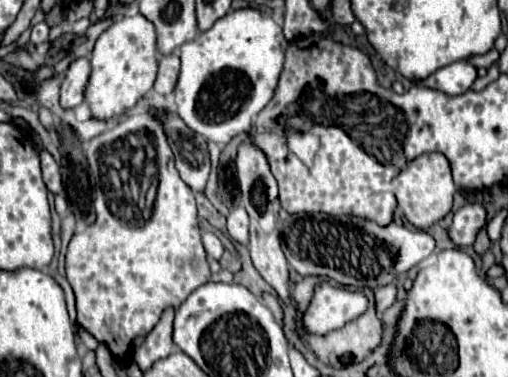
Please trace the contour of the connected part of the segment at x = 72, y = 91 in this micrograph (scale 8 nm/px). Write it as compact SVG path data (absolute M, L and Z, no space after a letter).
M75 59L61 83L61 107L63 109L75 109L83 103L83 91L85 83L89 79L89 61L87 59Z

